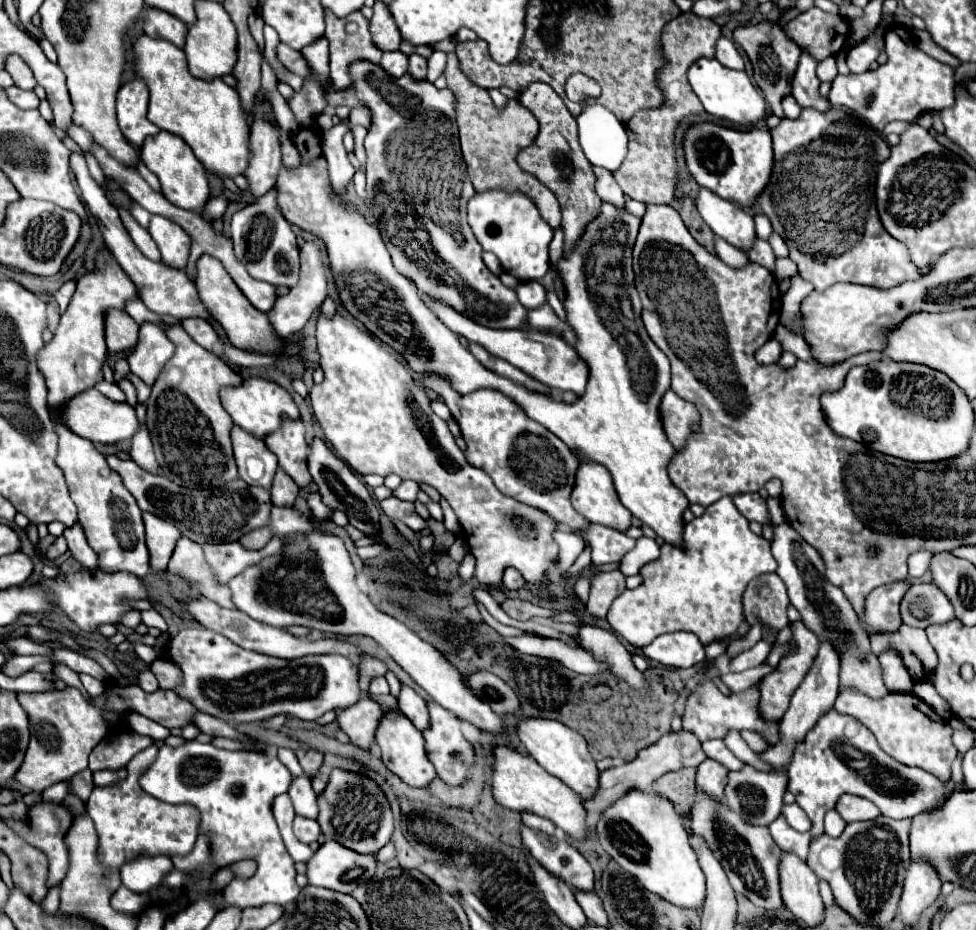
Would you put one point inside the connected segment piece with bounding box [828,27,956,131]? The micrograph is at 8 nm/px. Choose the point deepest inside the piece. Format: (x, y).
(909, 83)

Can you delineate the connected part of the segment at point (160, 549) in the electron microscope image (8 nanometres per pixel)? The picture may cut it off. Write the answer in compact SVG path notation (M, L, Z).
M144 513L144 525L146 547L150 551L150 567L154 571L166 571L166 565L182 533L176 527L172 527L172 523L164 523L164 519L156 519L156 515L152 513Z

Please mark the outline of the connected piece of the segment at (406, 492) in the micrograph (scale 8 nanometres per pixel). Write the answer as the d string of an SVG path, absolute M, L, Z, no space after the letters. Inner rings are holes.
M402 481L398 489L394 489L394 497L402 499L402 501L416 501L416 495L418 495L420 487L416 481Z

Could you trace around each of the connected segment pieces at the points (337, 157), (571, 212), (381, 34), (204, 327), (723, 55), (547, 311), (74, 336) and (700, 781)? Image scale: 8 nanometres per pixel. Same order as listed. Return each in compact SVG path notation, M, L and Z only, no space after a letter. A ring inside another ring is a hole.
M334 125L330 131L322 133L322 147L328 159L328 173L338 189L346 189L348 181L354 177L356 169L348 159L348 151L342 145L342 137L348 131L346 125Z
M530 83L520 93L520 103L532 111L532 115L540 123L540 131L536 141L518 153L520 167L532 175L536 175L550 191L556 193L562 209L562 229L564 229L564 247L572 247L576 239L580 239L580 231L584 231L586 223L590 223L600 213L600 199L594 191L594 175L592 165L584 159L582 147L576 135L576 119L566 109L564 101L548 83Z
M376 1L370 19L372 41L380 51L396 51L400 45L400 33L396 31L396 23L392 23L392 15L388 15L388 7L382 1Z
M188 319L182 321L182 327L186 329L186 333L204 349L212 349L212 345L218 341L218 333L210 327L210 323L206 323L204 319Z
M720 37L720 39L716 41L716 59L718 59L722 65L730 67L730 69L739 71L745 69L744 59L740 53L738 53L736 45L734 45L730 39L726 39L726 37Z
M542 303L536 309L528 311L528 327L536 330L549 330L551 333L562 336L562 338L570 345L576 343L576 337L572 333L572 327L567 323L562 323L556 313L552 311L552 307L548 303Z
M104 249L98 255L98 271L78 281L76 293L70 299L70 305L64 311L52 341L46 343L44 351L40 351L36 357L38 369L46 381L48 405L52 413L56 413L56 407L64 403L64 399L72 399L72 395L92 389L98 381L102 381L102 365L108 353L104 343L104 311L110 307L122 309L124 303L134 297L138 295L128 275L122 273L116 259L110 255L108 249Z
M706 759L704 763L700 763L696 773L696 785L700 791L704 789L714 799L722 799L726 783L728 783L728 769L722 763L712 759Z

